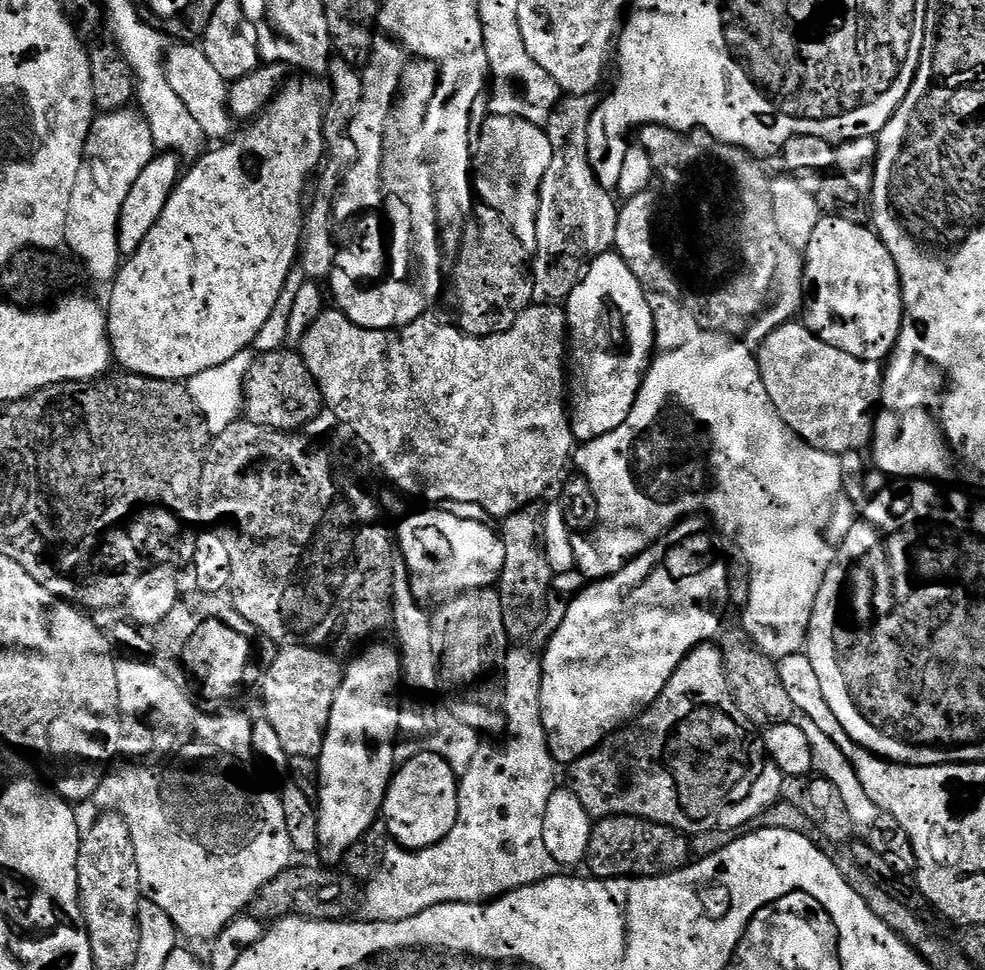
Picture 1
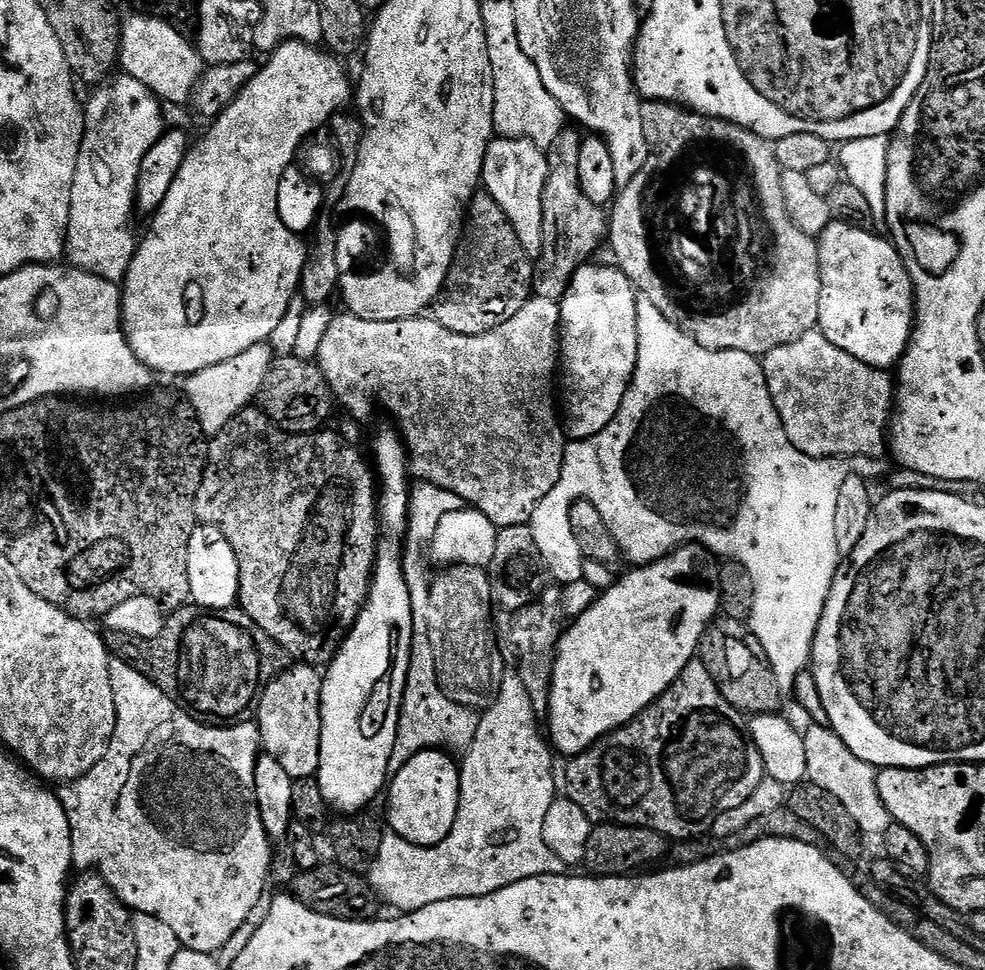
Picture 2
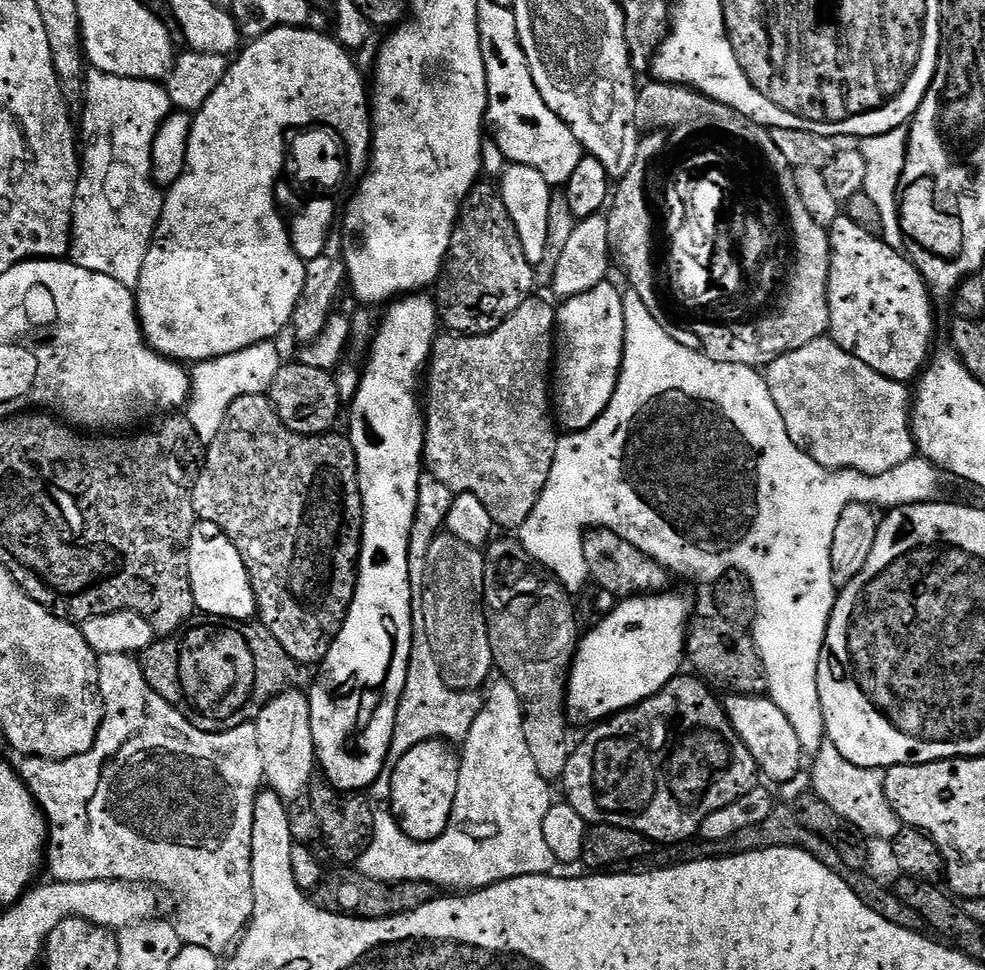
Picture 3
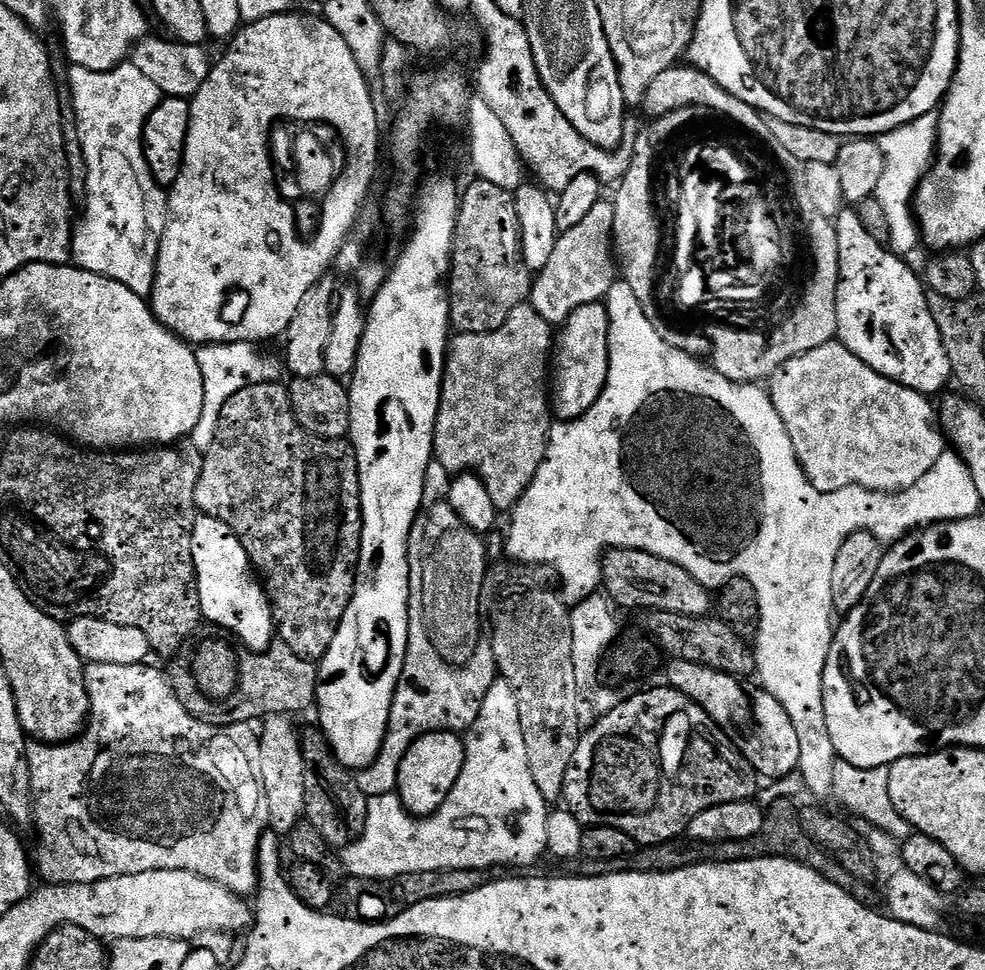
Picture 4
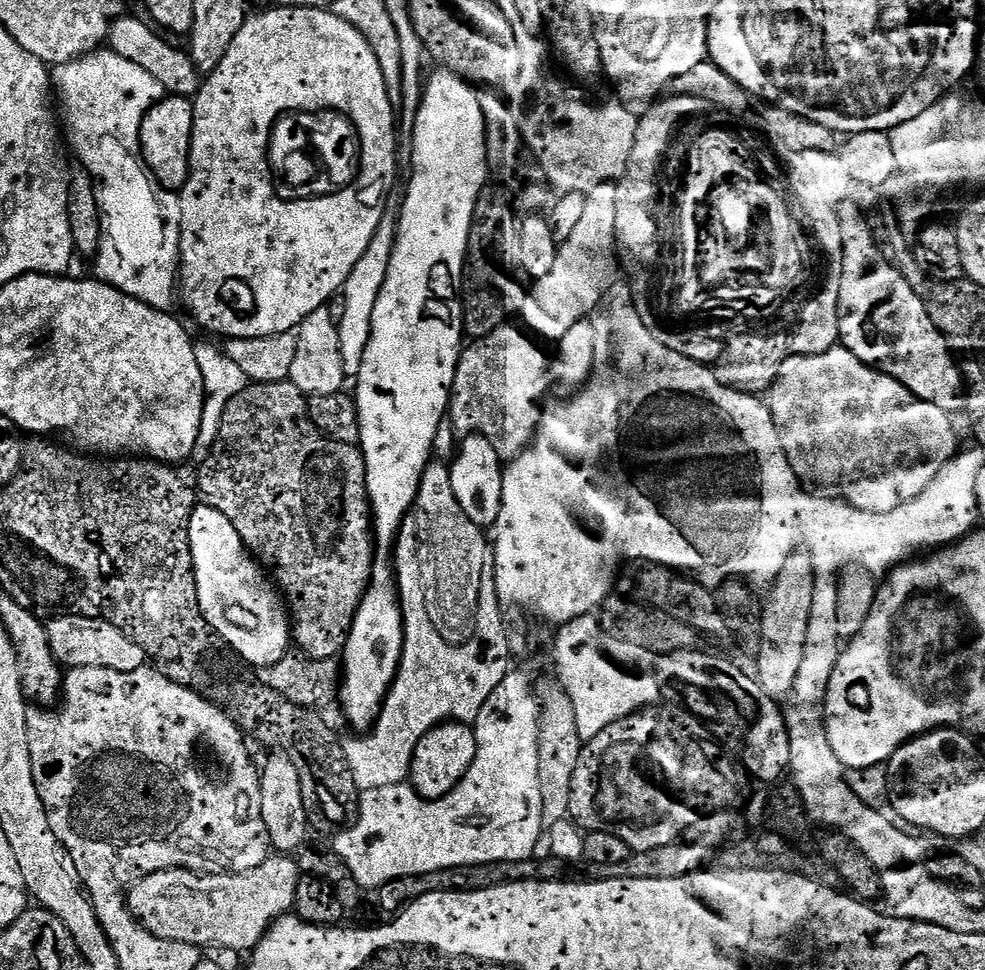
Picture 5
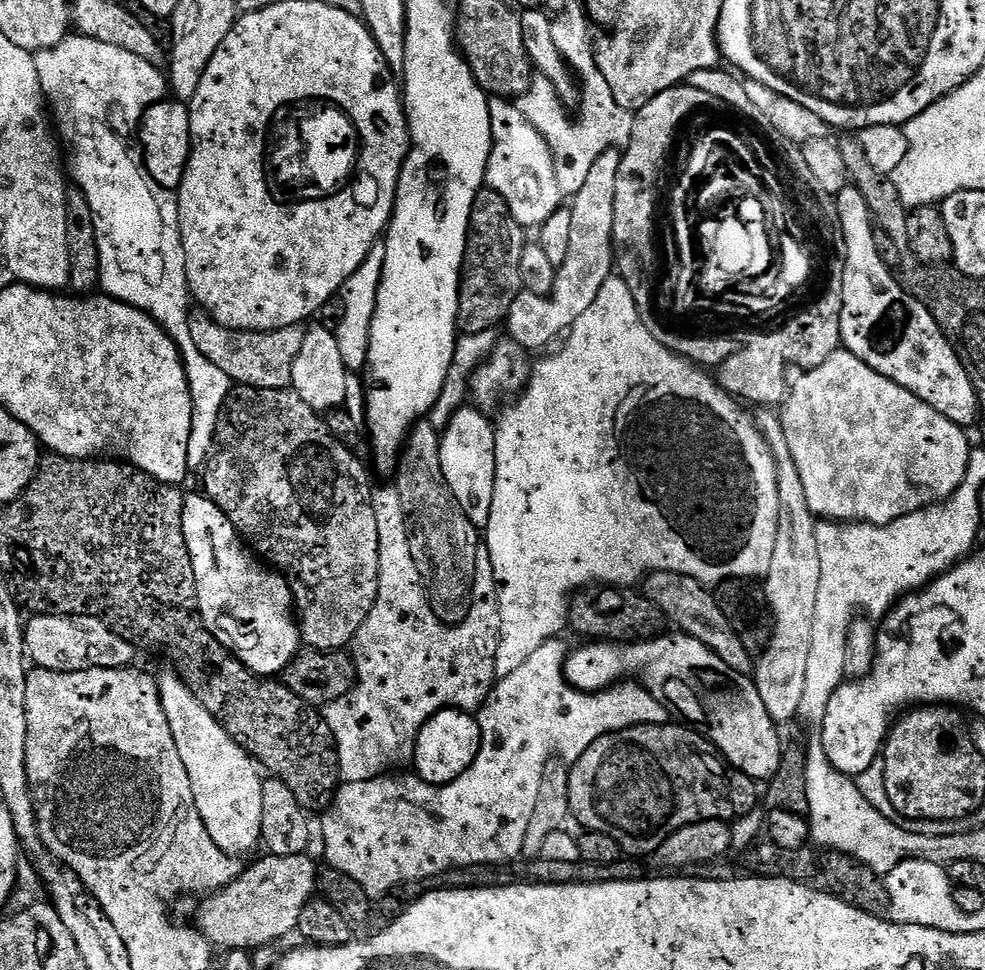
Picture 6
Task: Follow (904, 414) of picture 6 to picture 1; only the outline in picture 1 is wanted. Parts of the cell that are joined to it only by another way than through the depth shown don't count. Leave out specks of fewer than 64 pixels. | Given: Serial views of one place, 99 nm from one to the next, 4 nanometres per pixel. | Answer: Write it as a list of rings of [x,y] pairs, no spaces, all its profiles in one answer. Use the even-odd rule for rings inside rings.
[[[802,322],[778,326],[761,340],[756,361],[774,410],[798,439],[823,452],[859,452],[872,442],[884,373],[880,364],[826,346]]]

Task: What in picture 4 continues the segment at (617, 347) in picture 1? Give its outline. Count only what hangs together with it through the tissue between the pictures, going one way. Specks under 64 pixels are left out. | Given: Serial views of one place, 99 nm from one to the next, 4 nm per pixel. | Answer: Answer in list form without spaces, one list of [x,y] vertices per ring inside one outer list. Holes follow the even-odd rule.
[[[603,303],[578,306],[567,321],[554,344],[554,387],[550,392],[550,411],[557,421],[577,420],[602,394],[608,377],[608,339],[610,338],[610,318]]]

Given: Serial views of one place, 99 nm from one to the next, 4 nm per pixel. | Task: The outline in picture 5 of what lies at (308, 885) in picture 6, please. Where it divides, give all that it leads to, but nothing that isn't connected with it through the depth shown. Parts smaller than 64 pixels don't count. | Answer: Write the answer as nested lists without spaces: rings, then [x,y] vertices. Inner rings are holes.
[[[272,854],[266,862],[262,862],[262,866],[254,870],[230,872],[222,876],[192,872],[188,868],[168,868],[164,872],[141,876],[136,884],[127,889],[127,904],[133,918],[139,920],[146,931],[160,939],[194,944],[201,950],[207,949],[209,944],[208,948],[212,950],[229,948],[248,954],[278,917],[293,911],[294,894],[298,890],[301,875],[299,863],[288,854]]]

